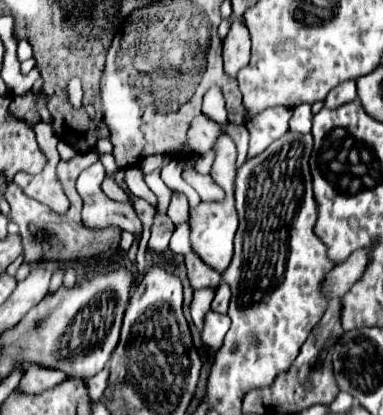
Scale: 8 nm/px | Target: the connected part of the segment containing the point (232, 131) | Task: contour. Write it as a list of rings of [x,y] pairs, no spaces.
[[[227,124],[225,130],[229,132],[229,136],[233,138],[233,142],[237,144],[237,168],[245,162],[247,158],[247,144],[249,144],[249,132],[245,126],[235,126],[235,124]]]

